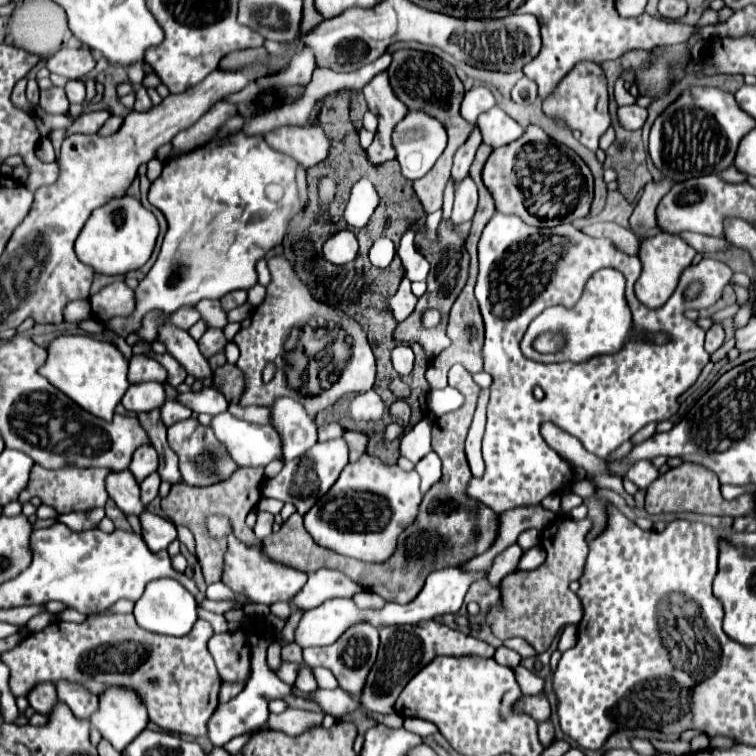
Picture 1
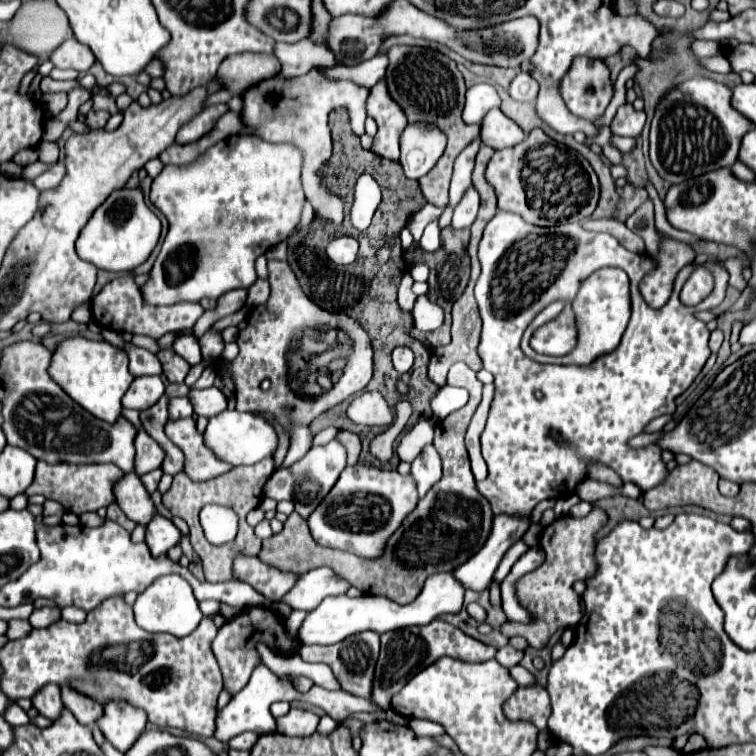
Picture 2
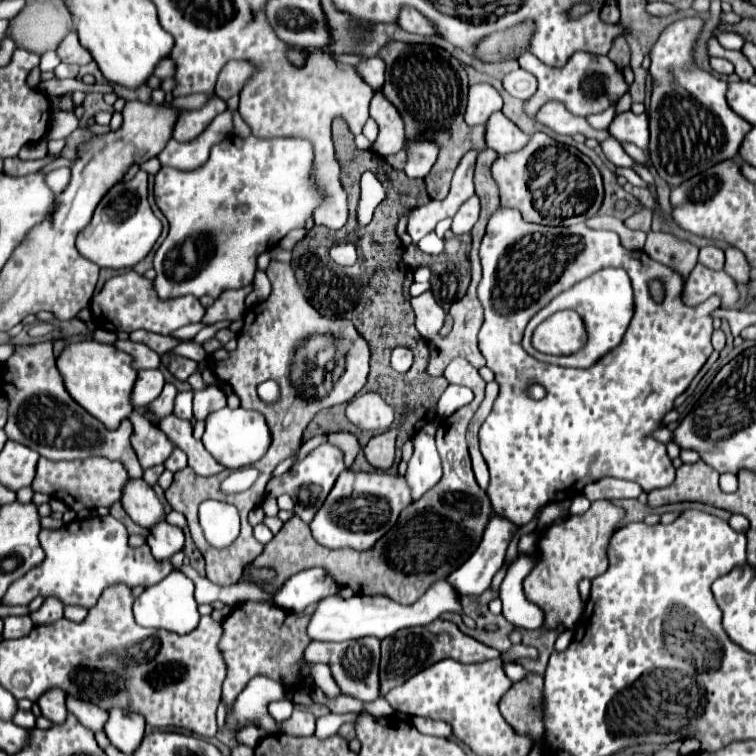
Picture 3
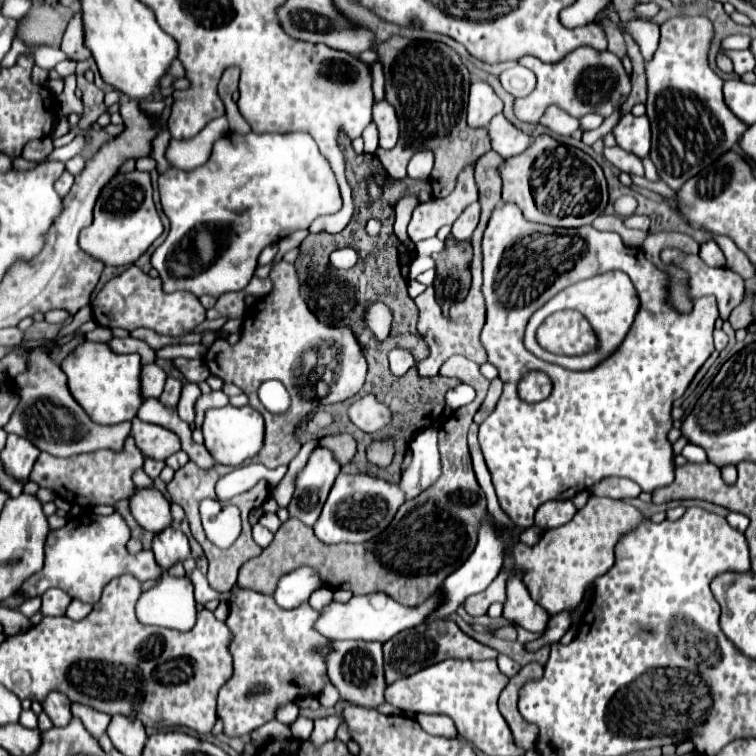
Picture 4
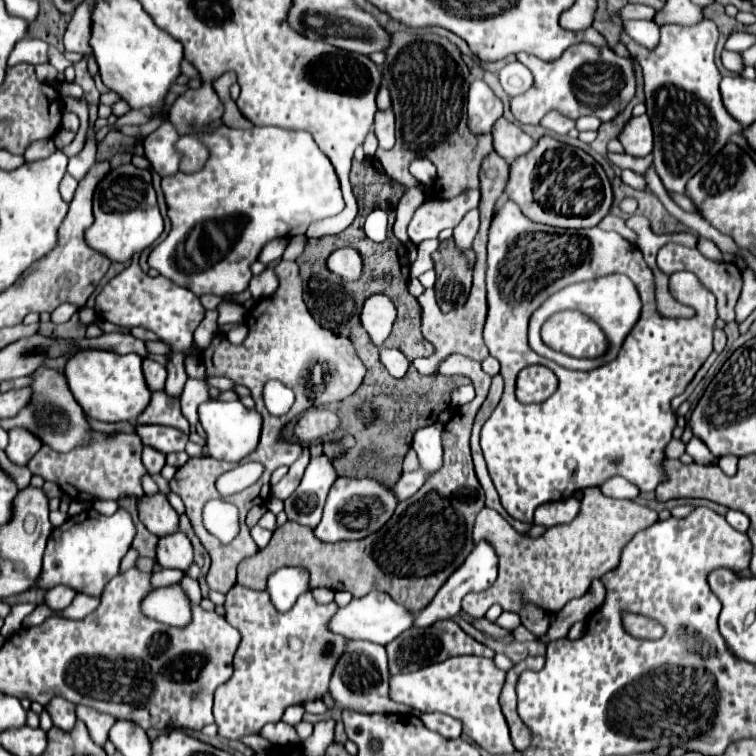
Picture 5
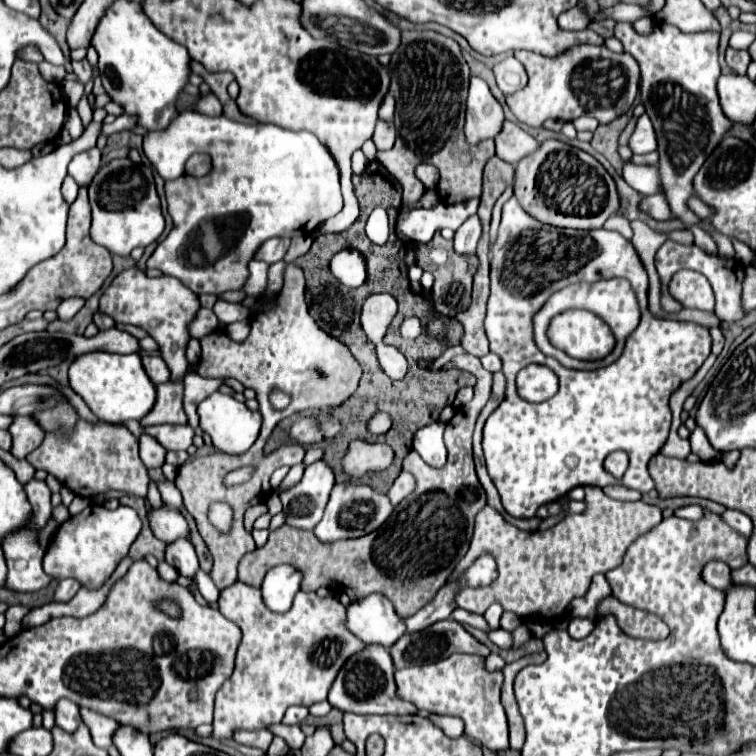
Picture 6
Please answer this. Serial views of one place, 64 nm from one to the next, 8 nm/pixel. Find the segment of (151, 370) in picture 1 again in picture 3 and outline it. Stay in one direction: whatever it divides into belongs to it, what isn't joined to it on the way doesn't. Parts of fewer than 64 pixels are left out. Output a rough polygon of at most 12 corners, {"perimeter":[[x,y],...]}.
{"perimeter":[[116,340],[132,356],[132,368],[156,370],[160,356],[146,344]]}

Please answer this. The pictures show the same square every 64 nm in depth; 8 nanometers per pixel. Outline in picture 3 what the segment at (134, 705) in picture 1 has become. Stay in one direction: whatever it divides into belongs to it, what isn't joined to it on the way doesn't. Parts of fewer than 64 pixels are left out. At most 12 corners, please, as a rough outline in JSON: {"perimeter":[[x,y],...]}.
{"perimeter":[[108,710],[104,732],[124,754],[144,738],[144,716]]}

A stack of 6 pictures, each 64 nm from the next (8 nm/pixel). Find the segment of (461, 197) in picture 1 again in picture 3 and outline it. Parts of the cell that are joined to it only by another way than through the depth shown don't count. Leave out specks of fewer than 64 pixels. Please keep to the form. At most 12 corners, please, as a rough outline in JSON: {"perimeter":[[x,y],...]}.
{"perimeter":[[474,194],[460,206],[452,222],[454,234],[468,234],[478,220]]}

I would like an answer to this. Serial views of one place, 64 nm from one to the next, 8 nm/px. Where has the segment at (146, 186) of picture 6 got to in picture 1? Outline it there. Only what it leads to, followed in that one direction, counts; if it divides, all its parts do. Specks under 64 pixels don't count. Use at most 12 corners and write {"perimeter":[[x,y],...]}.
{"perimeter":[[136,198],[96,208],[76,256],[122,276],[152,256],[158,222]]}

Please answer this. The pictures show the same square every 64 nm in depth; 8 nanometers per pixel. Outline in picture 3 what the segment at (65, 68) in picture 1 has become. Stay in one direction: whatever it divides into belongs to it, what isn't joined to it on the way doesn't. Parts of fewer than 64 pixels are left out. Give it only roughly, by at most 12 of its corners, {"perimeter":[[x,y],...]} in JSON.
{"perimeter":[[76,30],[58,46],[60,62],[84,66],[92,54],[80,46]]}

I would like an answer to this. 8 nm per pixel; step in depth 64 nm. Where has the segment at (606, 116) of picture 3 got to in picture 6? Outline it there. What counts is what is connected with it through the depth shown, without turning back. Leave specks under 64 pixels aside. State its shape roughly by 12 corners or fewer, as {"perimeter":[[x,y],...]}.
{"perimeter":[[591,116],[573,122],[577,131],[594,132],[599,122]]}

